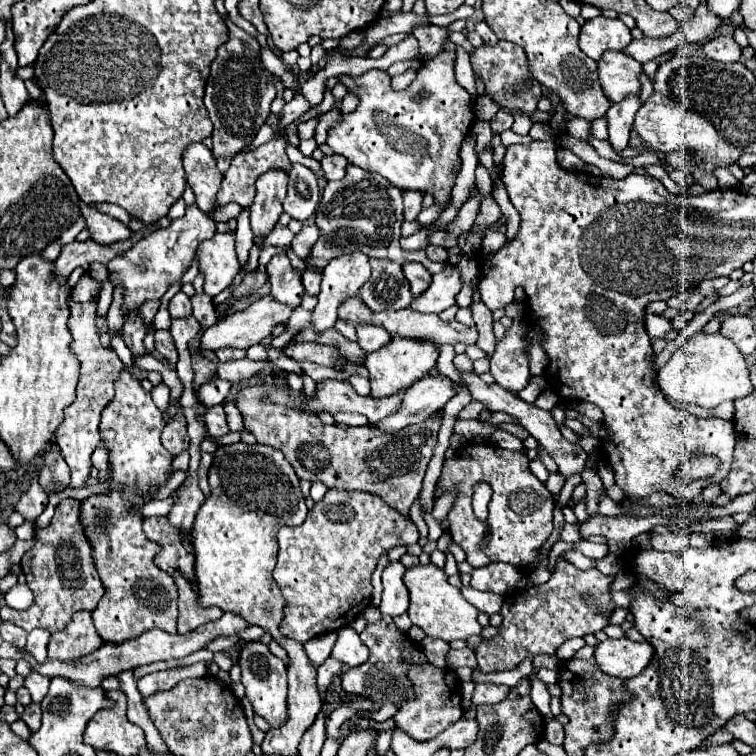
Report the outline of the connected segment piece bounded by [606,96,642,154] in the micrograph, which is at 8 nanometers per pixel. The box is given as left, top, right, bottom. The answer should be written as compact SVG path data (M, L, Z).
M630 96L618 104L612 104L610 110L606 112L606 122L608 122L608 140L614 148L614 152L624 152L628 146L628 134L634 122L634 114L638 112L638 108L642 106L642 102L638 100L638 96Z

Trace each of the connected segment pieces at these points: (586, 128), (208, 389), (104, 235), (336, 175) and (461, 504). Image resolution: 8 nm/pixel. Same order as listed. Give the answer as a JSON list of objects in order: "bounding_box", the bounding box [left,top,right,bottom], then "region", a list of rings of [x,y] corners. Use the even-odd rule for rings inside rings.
[{"bounding_box":[566,118,590,140],"region":[[[572,118],[570,122],[566,122],[566,128],[572,136],[580,138],[580,140],[588,140],[588,132],[590,132],[590,122],[582,120],[582,118]]]},{"bounding_box":[200,378,232,408],"region":[[[214,378],[210,382],[206,382],[202,388],[200,388],[200,402],[210,408],[214,404],[222,404],[222,400],[228,396],[230,392],[230,386],[232,382],[228,380],[222,380],[222,378]]]},{"bounding_box":[82,204,132,244],"region":[[[82,204],[82,214],[86,218],[86,226],[90,230],[92,240],[96,240],[98,244],[120,242],[120,240],[130,238],[130,234],[132,234],[132,230],[126,224],[122,224],[120,220],[116,220],[108,214],[102,214],[86,204]]]},{"bounding_box":[320,154,348,180],"region":[[[330,154],[330,156],[324,156],[320,164],[322,164],[322,170],[328,180],[342,180],[346,174],[348,160],[340,154]]]},{"bounding_box":[436,442,554,572],"region":[[[468,442],[454,458],[444,462],[440,480],[436,484],[436,498],[456,490],[456,500],[446,514],[452,540],[466,552],[466,562],[472,568],[482,568],[492,562],[510,562],[512,566],[528,572],[536,562],[540,548],[554,530],[552,510],[554,496],[530,472],[528,456],[522,450],[504,450],[492,442]],[[478,482],[488,482],[494,490],[488,504],[488,518],[480,522],[472,512],[472,488]],[[486,532],[490,538],[486,540]]]}]

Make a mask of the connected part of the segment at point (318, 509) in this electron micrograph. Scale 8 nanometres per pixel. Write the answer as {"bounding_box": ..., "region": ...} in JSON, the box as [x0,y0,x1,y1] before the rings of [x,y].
{"bounding_box":[274,490,418,642],"region":[[[328,490],[326,496],[314,504],[308,518],[300,526],[284,526],[278,530],[278,564],[274,568],[274,580],[278,582],[286,600],[284,618],[280,622],[280,634],[306,642],[314,636],[336,632],[342,626],[350,626],[360,612],[370,604],[372,594],[372,572],[384,552],[396,546],[408,546],[418,542],[418,530],[412,520],[402,518],[394,508],[386,506],[380,498],[366,492],[342,492]]]}

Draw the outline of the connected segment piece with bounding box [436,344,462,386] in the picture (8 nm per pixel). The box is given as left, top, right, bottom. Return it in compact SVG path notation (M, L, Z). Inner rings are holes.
M437 344L439 351L439 358L437 359L436 367L439 372L452 381L458 382L462 386L462 380L460 380L460 375L453 365L453 360L456 356L454 347L448 344Z

